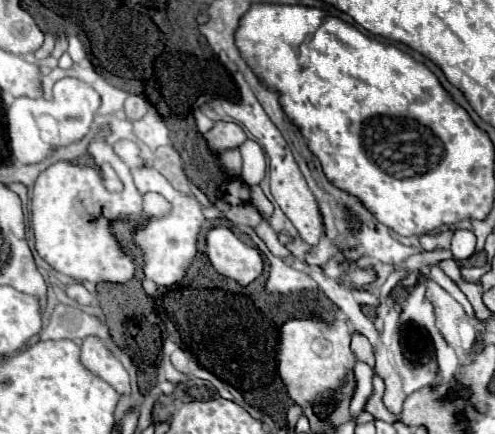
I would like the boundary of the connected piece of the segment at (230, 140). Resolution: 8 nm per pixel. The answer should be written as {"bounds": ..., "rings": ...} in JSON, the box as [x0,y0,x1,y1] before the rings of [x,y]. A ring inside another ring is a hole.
{"bounds":[204,122,246,152],"rings":[[[216,122],[214,128],[208,134],[204,134],[204,138],[206,138],[206,142],[208,142],[208,146],[212,150],[220,152],[224,148],[236,148],[236,146],[240,146],[246,140],[246,134],[234,122]]]}

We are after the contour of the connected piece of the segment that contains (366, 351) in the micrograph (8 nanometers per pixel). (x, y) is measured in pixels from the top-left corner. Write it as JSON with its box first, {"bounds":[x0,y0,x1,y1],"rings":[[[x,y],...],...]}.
{"bounds":[352,334,374,366],"rings":[[[352,334],[352,350],[354,350],[354,354],[358,356],[358,360],[374,366],[372,346],[370,346],[370,342],[368,342],[362,334]]]}

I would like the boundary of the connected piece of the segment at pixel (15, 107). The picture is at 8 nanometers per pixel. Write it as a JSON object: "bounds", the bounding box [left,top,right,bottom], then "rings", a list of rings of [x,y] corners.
{"bounds":[8,76,100,164],"rings":[[[66,76],[52,88],[52,100],[16,98],[8,108],[8,136],[14,160],[22,164],[38,164],[58,146],[80,142],[92,128],[92,120],[100,108],[100,94],[86,82]]]}

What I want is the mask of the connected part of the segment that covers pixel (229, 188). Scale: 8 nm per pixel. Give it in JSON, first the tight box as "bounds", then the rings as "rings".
{"bounds":[224,180,250,204],"rings":[[[232,180],[232,182],[228,182],[228,184],[226,184],[224,200],[226,200],[228,204],[242,204],[242,200],[248,202],[248,200],[250,200],[250,196],[248,196],[248,186],[242,184],[242,180]]]}

